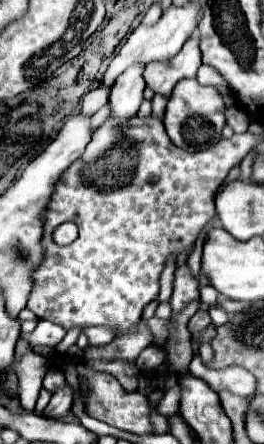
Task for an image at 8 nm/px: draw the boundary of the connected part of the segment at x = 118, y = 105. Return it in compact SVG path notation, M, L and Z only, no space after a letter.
M133 63L115 81L109 95L109 103L111 103L111 115L117 121L131 119L133 115L137 115L139 105L143 101L143 89L145 89L143 69L145 67L141 63Z

